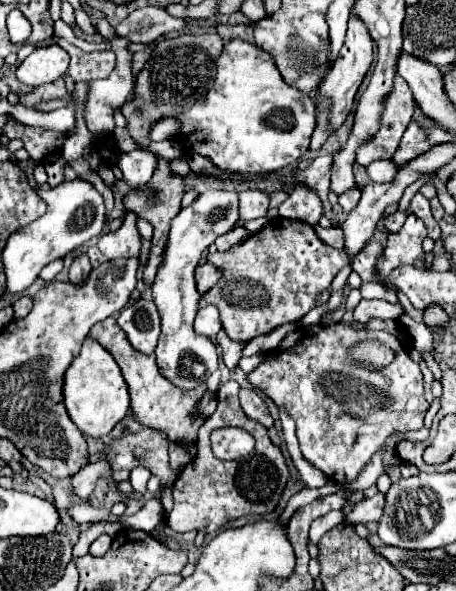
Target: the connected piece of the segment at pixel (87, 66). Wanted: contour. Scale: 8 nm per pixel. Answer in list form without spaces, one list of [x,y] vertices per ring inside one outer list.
[[[52,36],[48,40],[39,42],[38,44],[26,44],[18,50],[18,60],[22,62],[34,48],[59,45],[70,54],[70,68],[68,74],[72,76],[74,82],[84,82],[84,80],[96,80],[96,78],[104,78],[106,74],[110,74],[110,70],[114,68],[114,54],[112,52],[82,52],[80,48],[72,46],[70,42]]]

